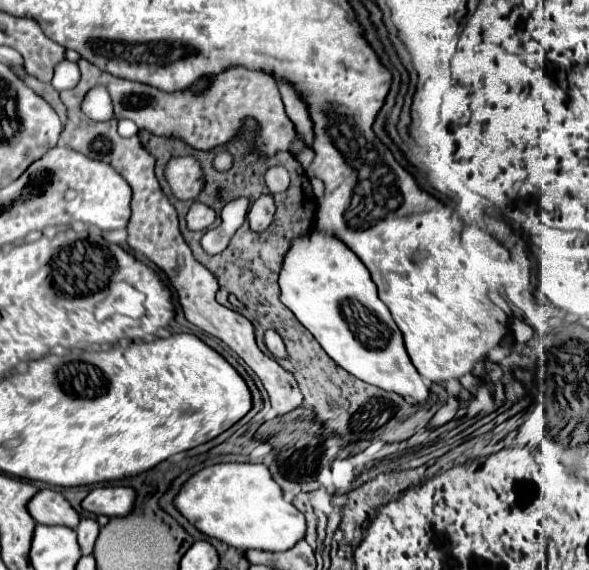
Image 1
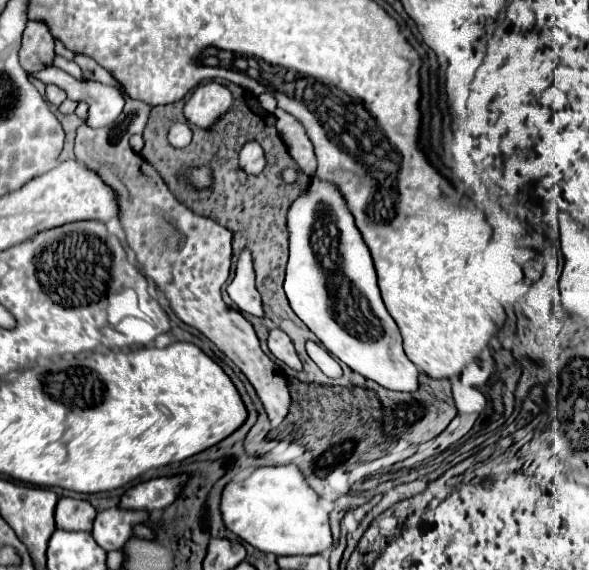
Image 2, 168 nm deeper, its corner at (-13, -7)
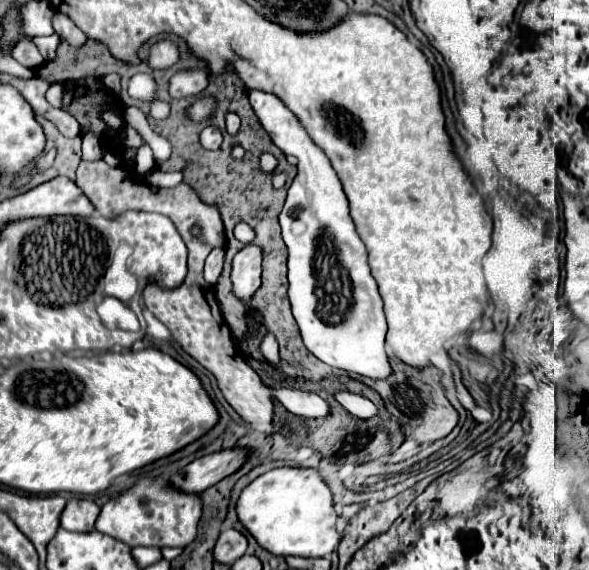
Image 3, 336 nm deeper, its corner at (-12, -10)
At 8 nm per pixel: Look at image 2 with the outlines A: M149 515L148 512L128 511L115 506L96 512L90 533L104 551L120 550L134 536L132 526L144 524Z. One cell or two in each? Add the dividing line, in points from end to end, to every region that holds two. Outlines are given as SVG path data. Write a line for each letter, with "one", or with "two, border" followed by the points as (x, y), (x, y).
A: one

